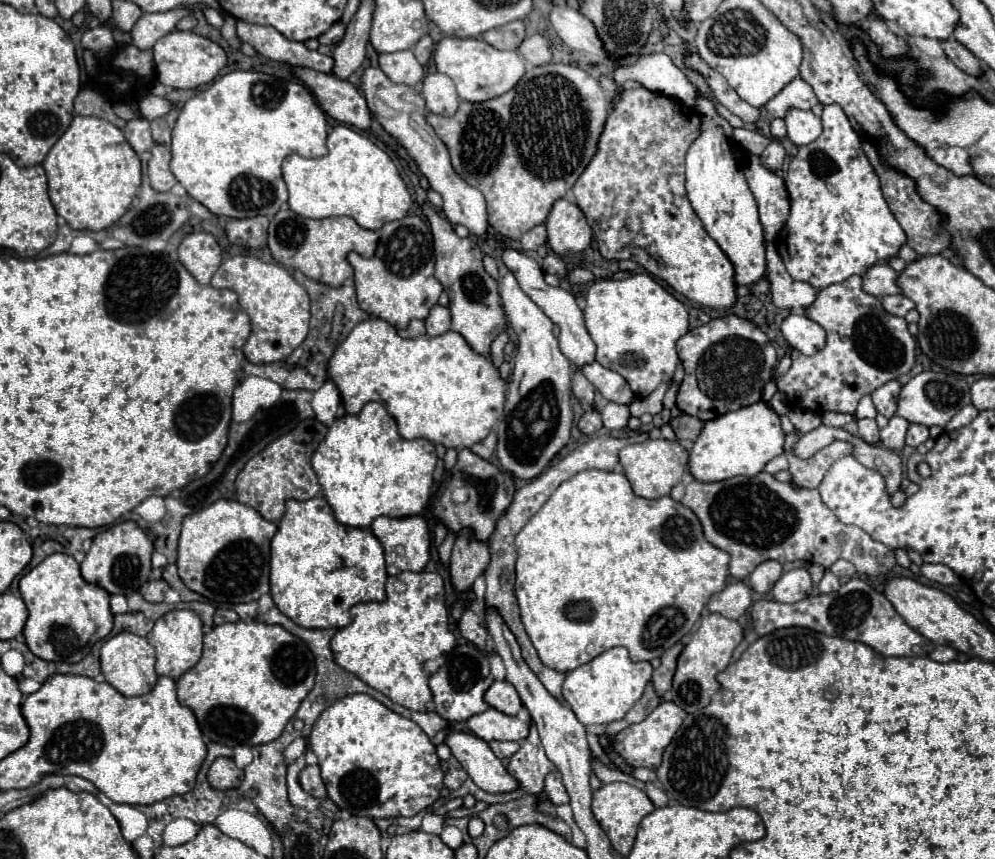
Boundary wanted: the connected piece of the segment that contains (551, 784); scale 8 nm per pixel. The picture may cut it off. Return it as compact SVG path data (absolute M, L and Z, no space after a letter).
M551 771L547 777L545 777L545 789L543 793L549 797L549 801L553 805L563 805L569 801L569 795L561 783L561 773L557 771Z

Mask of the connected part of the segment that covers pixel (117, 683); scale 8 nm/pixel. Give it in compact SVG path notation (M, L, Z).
M119 633L107 639L101 647L101 673L109 685L113 685L125 697L137 697L149 693L157 683L155 673L155 649L145 637L135 633Z

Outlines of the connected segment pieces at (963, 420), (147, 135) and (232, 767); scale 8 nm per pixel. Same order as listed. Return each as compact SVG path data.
M967 405L967 407L963 407L963 409L945 425L945 429L947 429L947 431L953 431L953 429L959 429L959 427L965 427L965 425L971 423L977 415L979 415L979 411L977 411L973 405Z
M135 117L131 119L125 129L123 129L129 145L137 151L137 153L143 153L143 151L149 151L153 147L153 137L151 137L151 129L149 129L149 121L145 117Z
M217 757L207 773L207 781L213 789L239 787L241 779L243 779L243 771L233 763L233 759L227 757Z

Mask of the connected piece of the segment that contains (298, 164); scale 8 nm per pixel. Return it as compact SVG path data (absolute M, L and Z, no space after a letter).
M337 125L329 133L327 147L329 147L329 153L319 159L305 159L305 157L293 153L283 161L283 179L285 179L287 191L289 191L291 211L295 211L301 217L309 217L309 219L347 215L347 217L355 219L359 227L371 229L371 231L379 231L385 223L407 215L407 211L411 207L411 195L409 195L407 185L403 183L393 159L383 149L379 149L365 135L353 131L351 127L345 127L345 125Z

